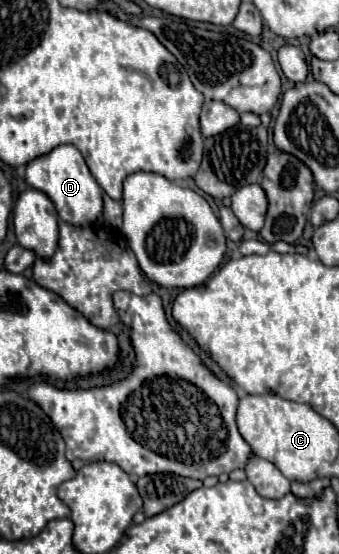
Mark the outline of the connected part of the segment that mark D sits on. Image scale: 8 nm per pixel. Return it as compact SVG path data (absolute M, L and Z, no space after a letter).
M60 145L54 151L50 151L44 157L34 159L26 165L26 179L28 185L44 191L52 203L56 205L56 211L62 221L76 223L76 227L88 227L96 223L102 215L102 189L96 183L96 179L90 175L90 169L80 155L80 151L74 145Z

